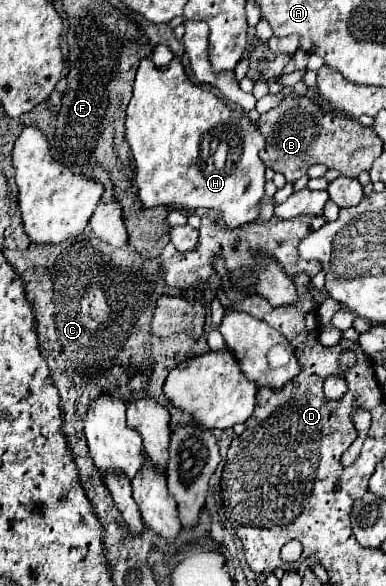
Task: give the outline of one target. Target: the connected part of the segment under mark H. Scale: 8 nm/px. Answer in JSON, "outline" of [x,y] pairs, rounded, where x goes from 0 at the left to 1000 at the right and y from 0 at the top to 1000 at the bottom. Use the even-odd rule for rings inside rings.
{"outline":[[[383,99],[358,113],[347,160],[326,184],[326,242],[347,263],[352,317],[368,355],[430,352],[440,358],[554,355],[575,365],[585,389],[617,389],[668,372],[668,348],[684,334],[684,280],[668,259],[689,239],[642,198],[596,188],[549,157],[497,143],[461,99],[430,116],[404,116]]]}

